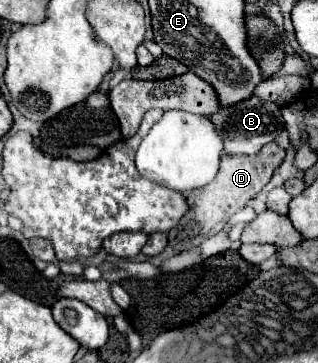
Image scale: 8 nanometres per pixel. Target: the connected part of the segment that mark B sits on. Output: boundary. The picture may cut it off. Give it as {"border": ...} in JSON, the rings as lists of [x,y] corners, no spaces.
{"border":[[[249,97],[231,107],[221,107],[215,115],[209,117],[209,121],[215,125],[215,131],[219,131],[223,137],[225,155],[255,155],[263,145],[275,141],[285,129],[279,111],[281,109],[275,103]]]}

